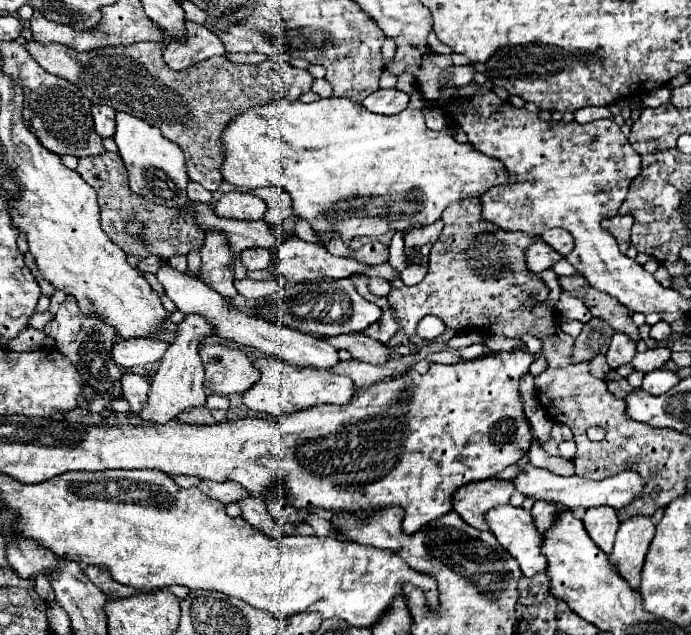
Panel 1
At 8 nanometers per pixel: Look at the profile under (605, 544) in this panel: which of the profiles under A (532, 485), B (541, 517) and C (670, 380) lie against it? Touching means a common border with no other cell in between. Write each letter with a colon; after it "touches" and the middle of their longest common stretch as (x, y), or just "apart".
A: touches (601, 505)
B: apart
C: apart

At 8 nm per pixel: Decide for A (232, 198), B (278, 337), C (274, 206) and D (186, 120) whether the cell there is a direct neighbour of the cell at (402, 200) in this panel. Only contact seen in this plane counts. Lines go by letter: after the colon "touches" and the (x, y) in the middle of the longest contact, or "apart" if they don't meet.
A: touches (243, 190)
B: apart
C: touches (279, 188)
D: touches (234, 118)

